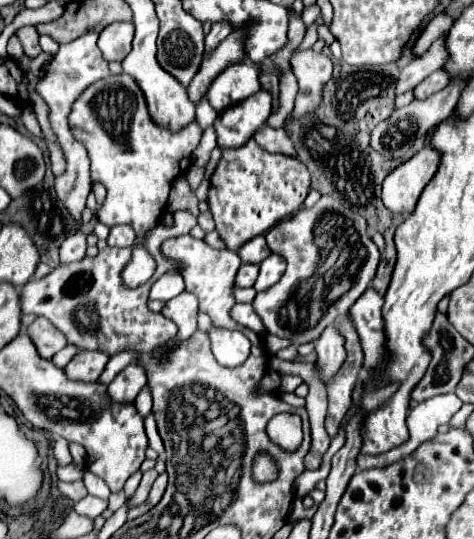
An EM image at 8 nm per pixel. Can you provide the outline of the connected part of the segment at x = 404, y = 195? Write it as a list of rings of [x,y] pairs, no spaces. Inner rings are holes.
[[[425,145],[417,155],[391,171],[383,181],[383,203],[393,213],[411,213],[425,185],[433,179],[441,163],[441,153]]]

